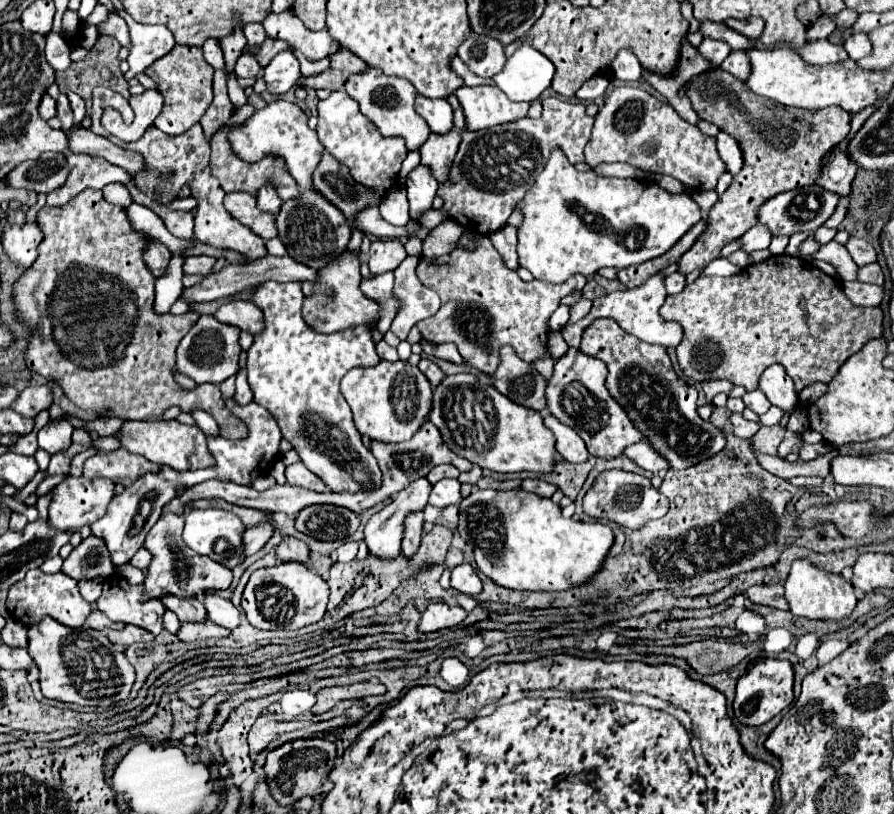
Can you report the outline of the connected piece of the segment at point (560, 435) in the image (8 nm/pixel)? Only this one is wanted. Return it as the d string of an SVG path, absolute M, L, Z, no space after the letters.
M548 414L544 418L544 426L548 430L552 430L554 440L556 440L556 450L564 460L568 460L568 462L584 462L588 458L588 452L586 452L586 446L582 444L582 438L570 426L554 420L552 414Z

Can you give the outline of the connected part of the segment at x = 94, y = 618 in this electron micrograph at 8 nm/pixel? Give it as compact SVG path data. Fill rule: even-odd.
M92 610L90 614L88 614L88 620L86 620L86 626L88 628L94 628L94 630L104 630L104 628L120 628L120 626L124 626L122 622L112 622L110 618L106 618L100 610Z

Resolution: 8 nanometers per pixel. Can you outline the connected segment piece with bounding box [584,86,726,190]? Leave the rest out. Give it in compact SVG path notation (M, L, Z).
M618 86L606 98L594 118L592 136L584 154L590 168L600 162L626 162L640 170L668 174L696 190L714 190L718 178L726 172L726 164L716 150L716 138L702 134L698 126L680 118L668 102L660 102L636 86Z

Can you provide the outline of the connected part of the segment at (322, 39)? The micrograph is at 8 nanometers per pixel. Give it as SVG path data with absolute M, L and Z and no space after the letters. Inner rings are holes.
M286 10L282 14L270 14L270 16L266 16L266 20L262 24L270 38L274 38L274 32L278 32L280 40L294 46L298 52L302 52L312 62L340 50L340 44L330 38L326 28L312 32L290 10Z

